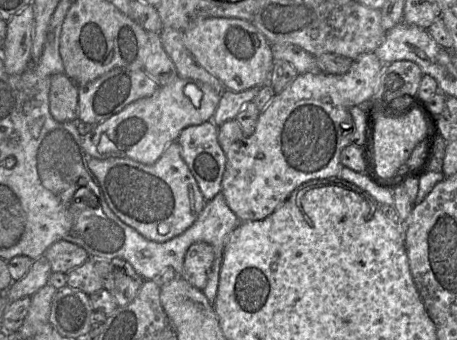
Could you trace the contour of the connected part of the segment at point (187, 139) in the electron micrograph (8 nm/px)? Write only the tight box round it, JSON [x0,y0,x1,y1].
[177,120,226,201]

